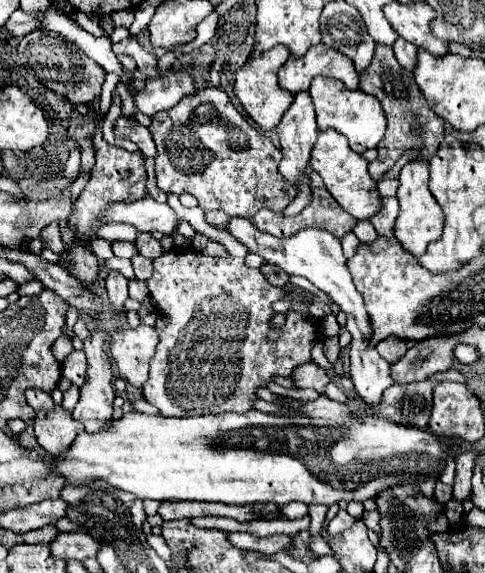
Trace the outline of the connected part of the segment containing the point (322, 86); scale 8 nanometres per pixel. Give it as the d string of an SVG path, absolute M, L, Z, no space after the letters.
M315 77L309 87L309 93L313 97L319 131L325 131L325 129L339 131L341 135L345 135L349 139L349 147L355 153L363 153L365 149L379 145L379 141L385 135L387 123L385 123L383 109L373 95L367 95L361 89L351 91L351 89L343 87L343 83L339 83L339 79L327 79L327 77Z

